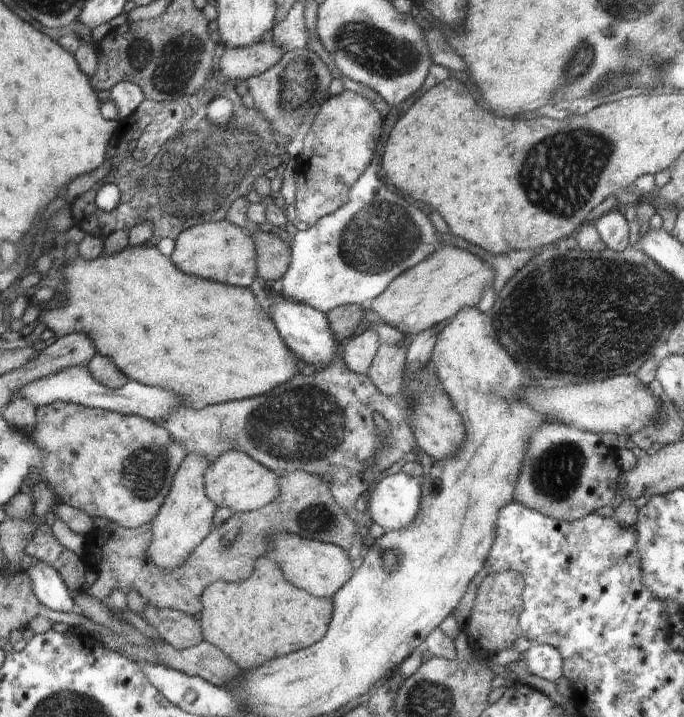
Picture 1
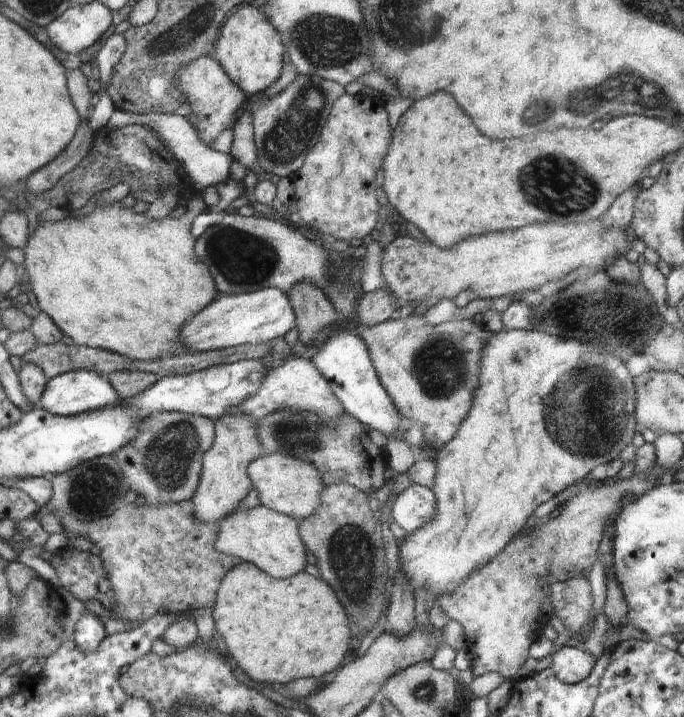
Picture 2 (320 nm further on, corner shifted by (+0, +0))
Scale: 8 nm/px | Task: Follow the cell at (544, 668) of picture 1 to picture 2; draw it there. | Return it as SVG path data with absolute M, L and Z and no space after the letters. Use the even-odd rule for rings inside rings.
M563 647L552 657L550 670L562 683L585 681L596 668L596 659L585 648Z

